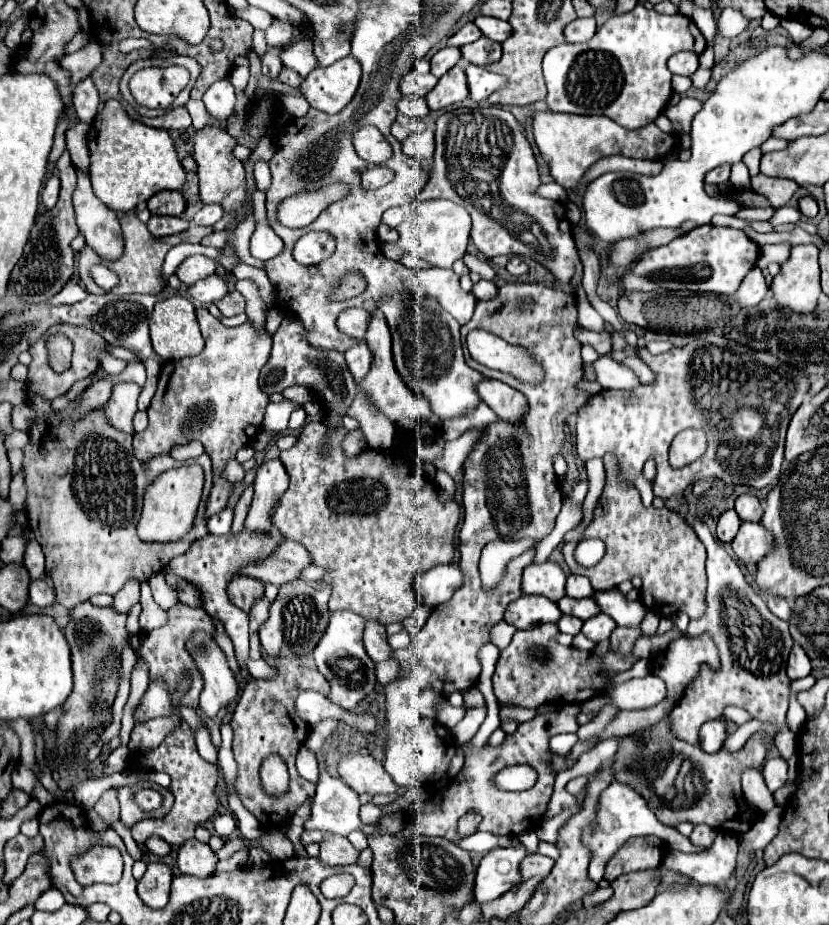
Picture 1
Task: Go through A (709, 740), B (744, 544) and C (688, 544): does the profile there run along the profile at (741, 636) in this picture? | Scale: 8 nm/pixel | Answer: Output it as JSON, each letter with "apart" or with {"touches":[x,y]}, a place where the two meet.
{"A":{"touches":[703,724]},"B":{"touches":[735,557]},"C":{"touches":[704,566]}}

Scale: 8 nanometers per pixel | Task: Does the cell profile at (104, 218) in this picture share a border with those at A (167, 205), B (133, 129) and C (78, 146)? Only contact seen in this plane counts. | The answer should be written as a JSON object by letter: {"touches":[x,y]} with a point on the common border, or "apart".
{"A":"apart","B":{"touches":[100,198]},"C":{"touches":[82,171]}}

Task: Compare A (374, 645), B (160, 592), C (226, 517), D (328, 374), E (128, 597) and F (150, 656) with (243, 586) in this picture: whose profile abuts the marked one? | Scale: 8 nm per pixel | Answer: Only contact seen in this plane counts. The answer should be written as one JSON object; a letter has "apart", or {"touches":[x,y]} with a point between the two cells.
{"A":"apart","B":"apart","C":"apart","D":"apart","E":"apart","F":"apart"}

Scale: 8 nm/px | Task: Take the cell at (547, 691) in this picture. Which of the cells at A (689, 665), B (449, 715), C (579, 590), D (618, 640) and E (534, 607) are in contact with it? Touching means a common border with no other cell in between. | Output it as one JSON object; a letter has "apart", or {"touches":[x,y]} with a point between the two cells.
{"A":{"touches":[663,651]},"B":"apart","C":"apart","D":{"touches":[630,647]},"E":{"touches":[537,626]}}

